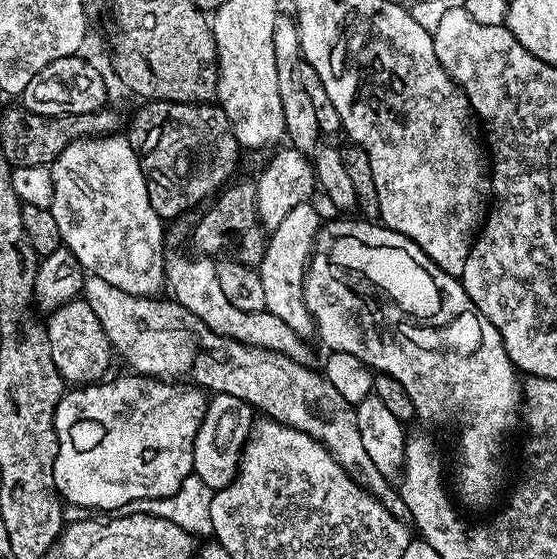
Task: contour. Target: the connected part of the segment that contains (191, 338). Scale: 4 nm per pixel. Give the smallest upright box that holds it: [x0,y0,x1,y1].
[84,274,407,519]

